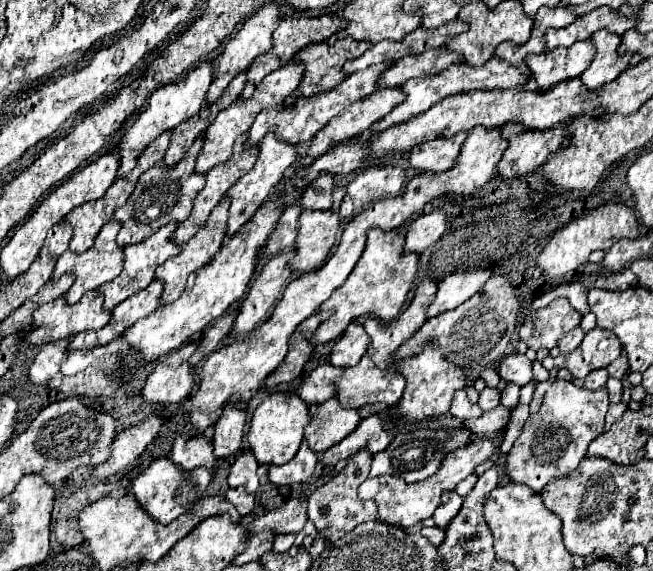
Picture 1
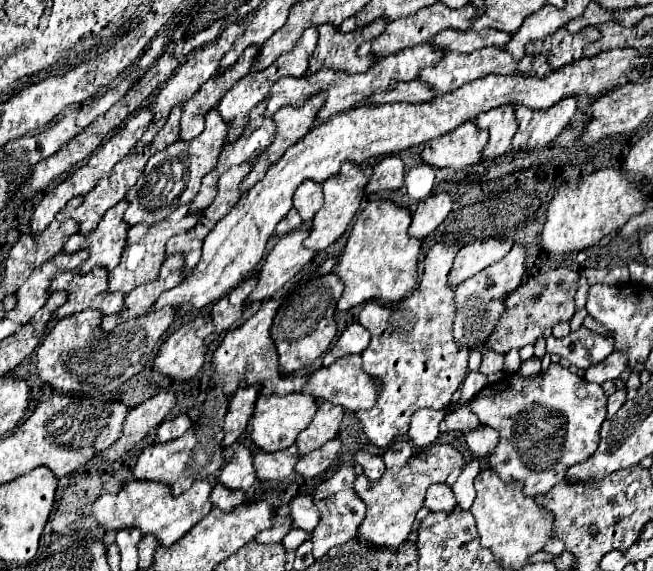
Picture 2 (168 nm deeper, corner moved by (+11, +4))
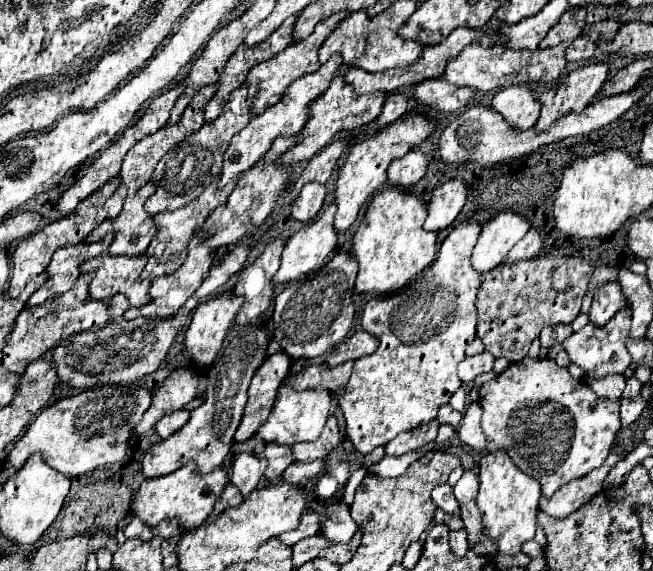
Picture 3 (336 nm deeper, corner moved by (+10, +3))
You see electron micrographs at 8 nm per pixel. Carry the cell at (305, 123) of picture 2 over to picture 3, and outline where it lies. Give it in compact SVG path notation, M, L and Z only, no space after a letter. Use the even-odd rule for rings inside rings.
M335 76L333 82L331 82L331 86L327 88L327 92L321 94L321 98L317 102L313 102L313 106L309 106L309 122L305 122L305 126L297 134L297 138L301 138L301 142L297 142L297 146L293 146L293 150L287 150L285 154L281 154L281 158L277 160L277 166L311 160L321 148L325 148L331 142L331 138L335 134L345 132L345 130L351 132L357 126L369 124L371 120L375 120L381 114L383 98L385 98L383 92L355 96L353 88L343 80L343 76Z

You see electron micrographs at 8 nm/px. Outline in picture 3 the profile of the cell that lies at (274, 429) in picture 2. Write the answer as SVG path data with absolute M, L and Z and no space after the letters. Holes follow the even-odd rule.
M281 384L277 390L277 398L273 404L273 410L257 430L257 434L265 442L275 442L275 444L287 444L293 446L297 442L313 442L321 434L327 416L331 408L331 392L329 390L305 390L305 392L295 392L291 386Z

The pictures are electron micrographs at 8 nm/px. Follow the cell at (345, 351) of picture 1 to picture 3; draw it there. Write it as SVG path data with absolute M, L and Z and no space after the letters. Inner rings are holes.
M359 330L355 334L351 334L345 342L341 342L329 356L327 356L327 364L329 366L337 366L337 364L343 364L347 360L357 360L361 356L367 356L371 354L375 348L379 346L379 340L365 332L365 330Z

